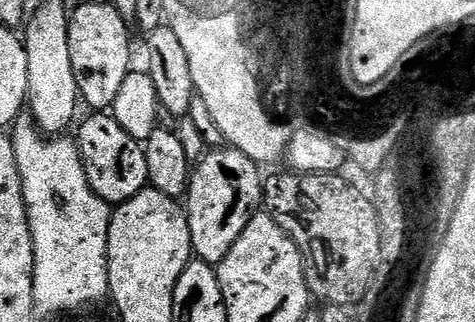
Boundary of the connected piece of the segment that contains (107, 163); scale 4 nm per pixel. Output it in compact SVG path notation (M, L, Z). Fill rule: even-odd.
M88 114L84 121L81 119L80 133L74 136L76 147L80 150L80 157L84 163L86 170L86 178L90 182L90 186L94 189L97 196L102 197L107 204L118 205L125 204L130 198L134 198L134 194L138 194L142 189L149 187L148 171L146 170L146 154L142 147L141 141L130 138L130 134L126 134L126 130L122 130L122 126L118 126L118 122L111 114Z

